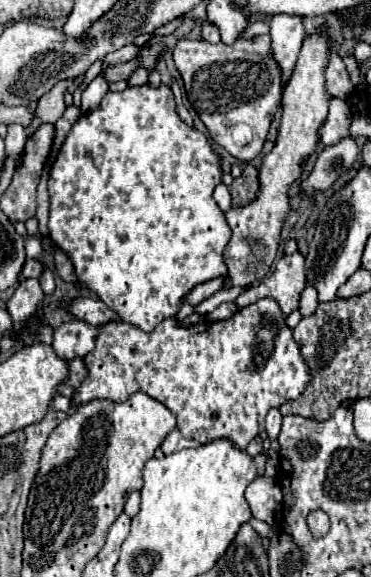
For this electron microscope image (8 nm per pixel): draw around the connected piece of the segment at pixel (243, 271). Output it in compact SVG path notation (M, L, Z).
M317 33L309 35L303 41L295 71L283 91L283 117L275 147L269 155L265 155L263 165L259 169L261 189L253 203L237 209L229 209L225 213L227 223L233 231L229 241L229 251L225 251L225 263L229 267L229 285L247 287L267 275L273 265L279 247L279 235L283 221L289 213L289 183L297 181L301 175L301 163L307 155L311 155L319 141L319 127L327 117L329 97L325 91L325 65L329 61L329 41Z

